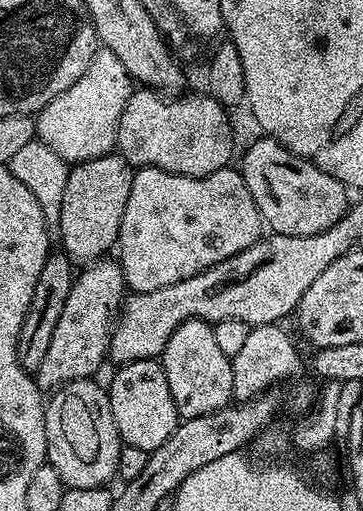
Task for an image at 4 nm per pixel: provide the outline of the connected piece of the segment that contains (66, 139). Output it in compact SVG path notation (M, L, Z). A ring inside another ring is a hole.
M98 49L95 57L91 57L91 65L83 69L83 77L79 77L79 81L75 81L71 89L63 89L59 97L52 99L45 108L37 112L37 139L47 145L47 148L53 149L69 165L110 154L117 146L117 130L119 117L123 117L123 105L127 105L134 90L134 80L130 79L127 69L123 69L123 61L119 61L119 57L115 57L115 53L107 49Z

